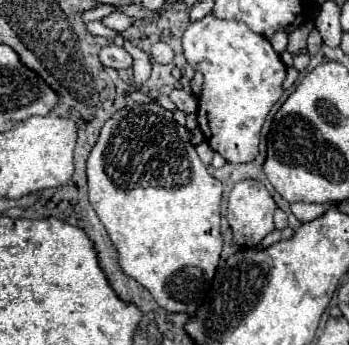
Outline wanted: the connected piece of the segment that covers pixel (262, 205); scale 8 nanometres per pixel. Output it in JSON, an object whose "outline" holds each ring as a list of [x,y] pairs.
{"outline":[[[238,181],[228,199],[228,223],[234,233],[234,243],[240,247],[258,245],[274,231],[272,215],[276,203],[268,189],[258,181]]]}

